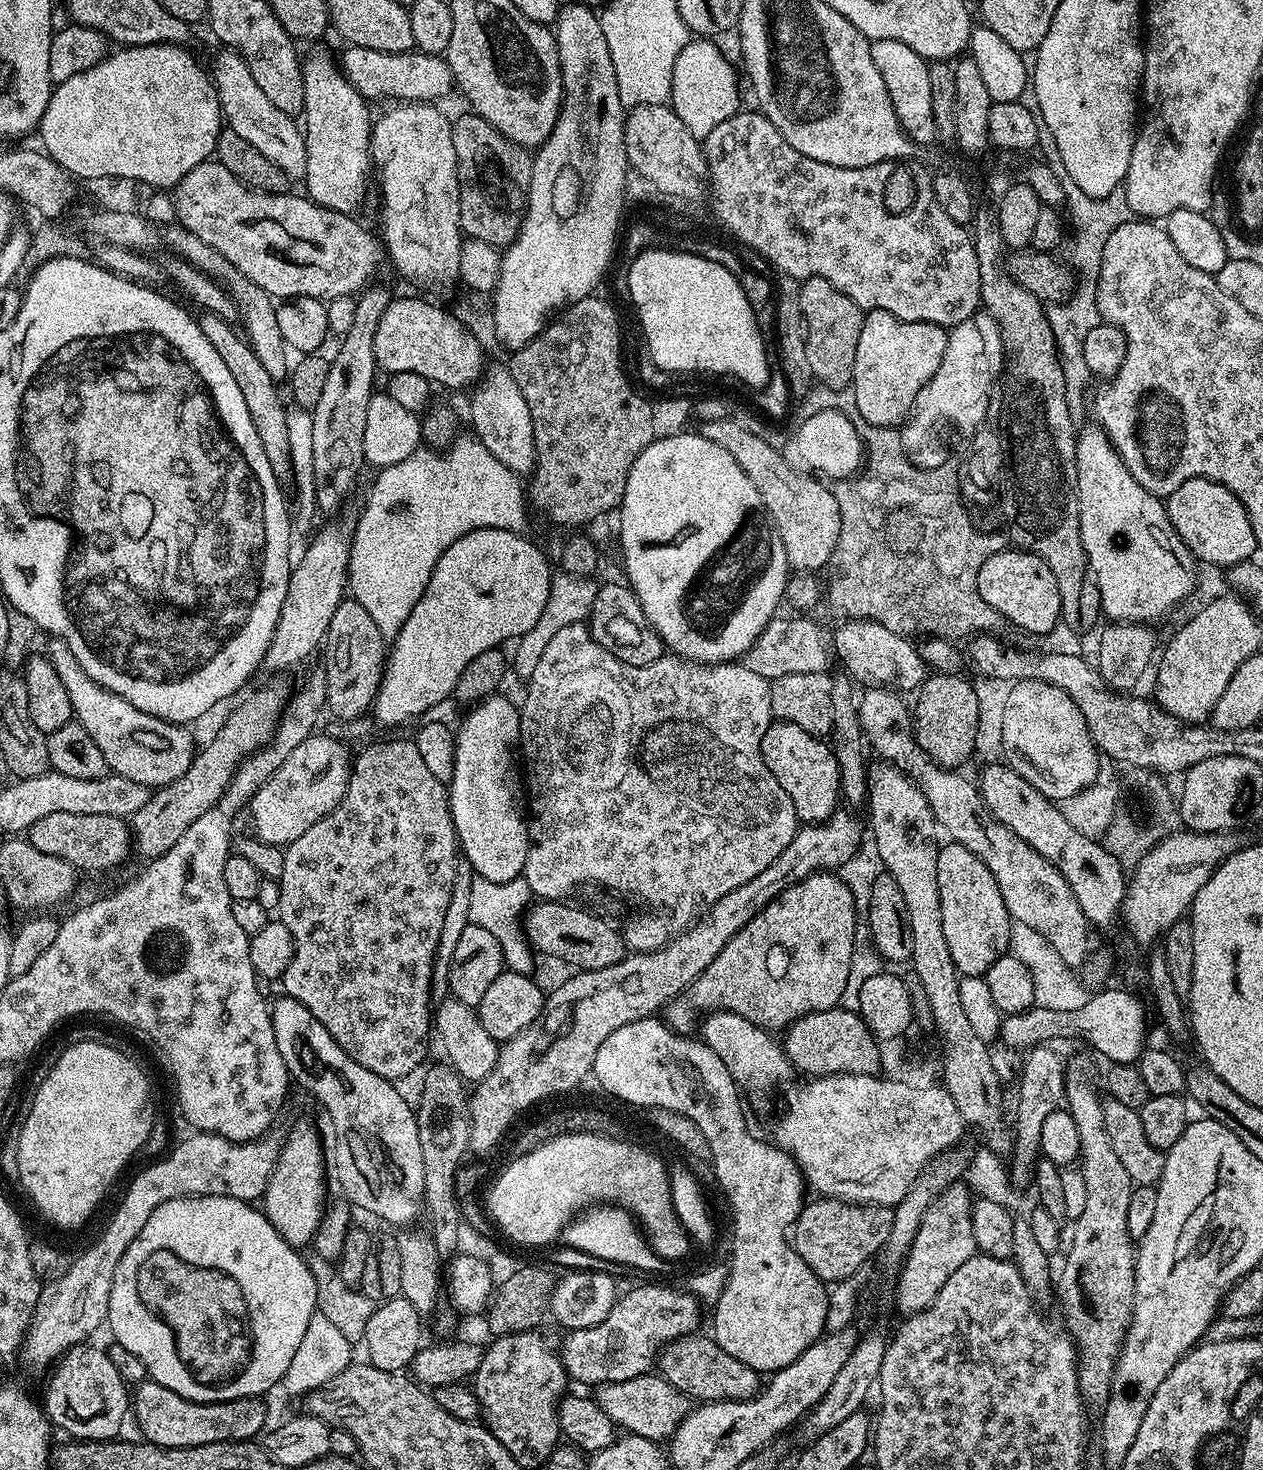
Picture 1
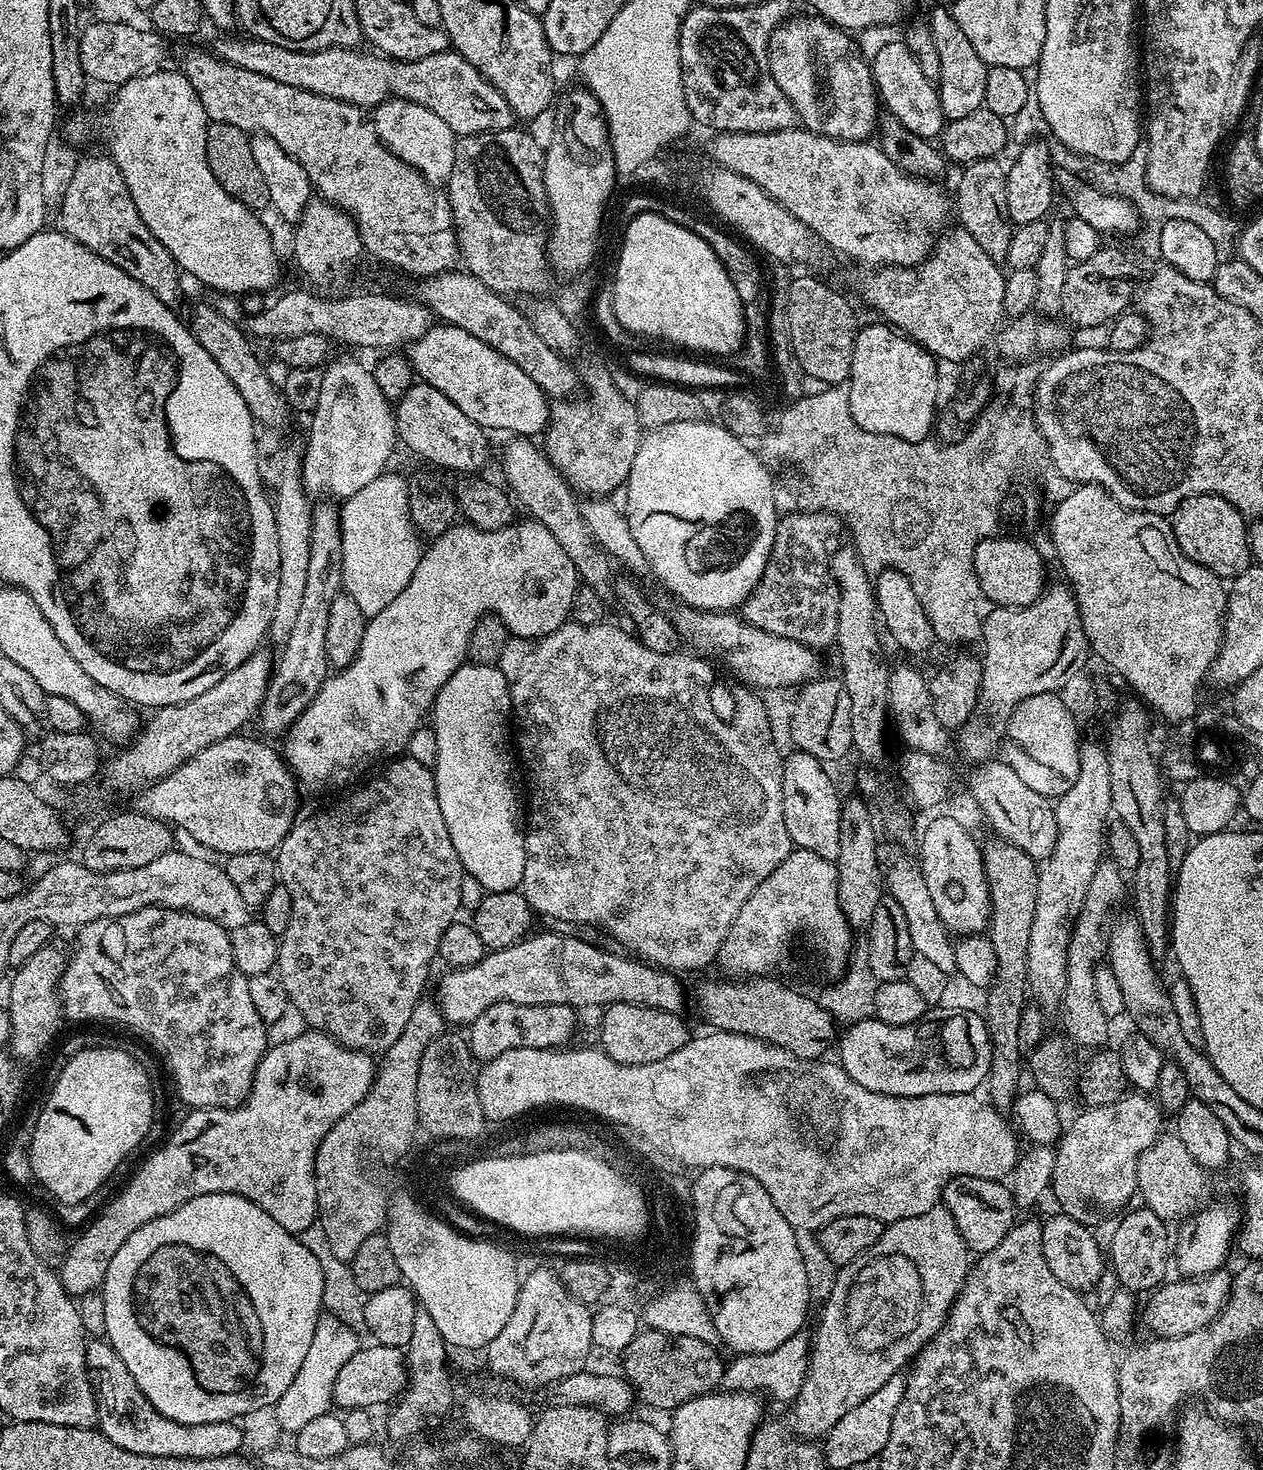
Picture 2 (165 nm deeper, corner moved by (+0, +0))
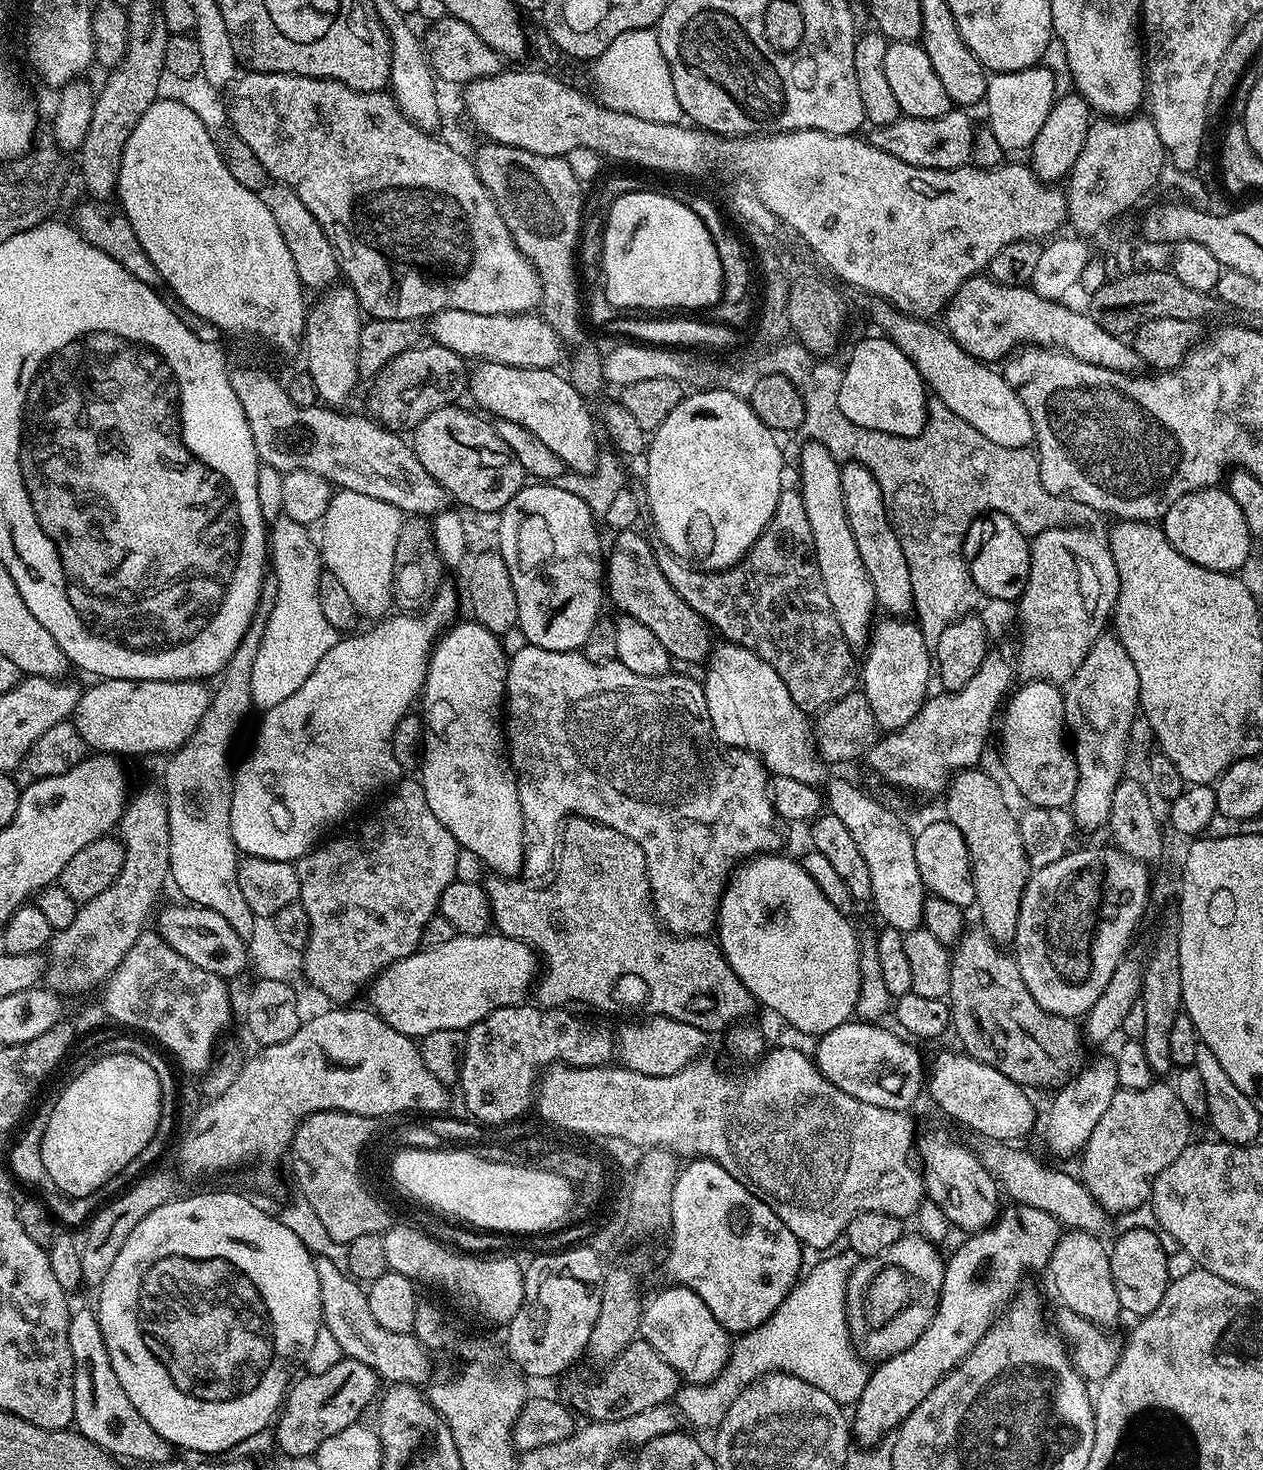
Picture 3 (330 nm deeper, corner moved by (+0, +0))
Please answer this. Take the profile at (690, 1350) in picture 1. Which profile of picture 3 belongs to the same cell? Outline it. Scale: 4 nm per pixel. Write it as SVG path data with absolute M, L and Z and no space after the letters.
M643 1338L633 1340L603 1372L601 1380L582 1385L580 1393L572 1400L571 1407L577 1413L585 1412L589 1421L630 1418L630 1414L650 1410L650 1406L669 1403L682 1386L680 1376L670 1366L670 1362L659 1356L654 1346L647 1344Z

